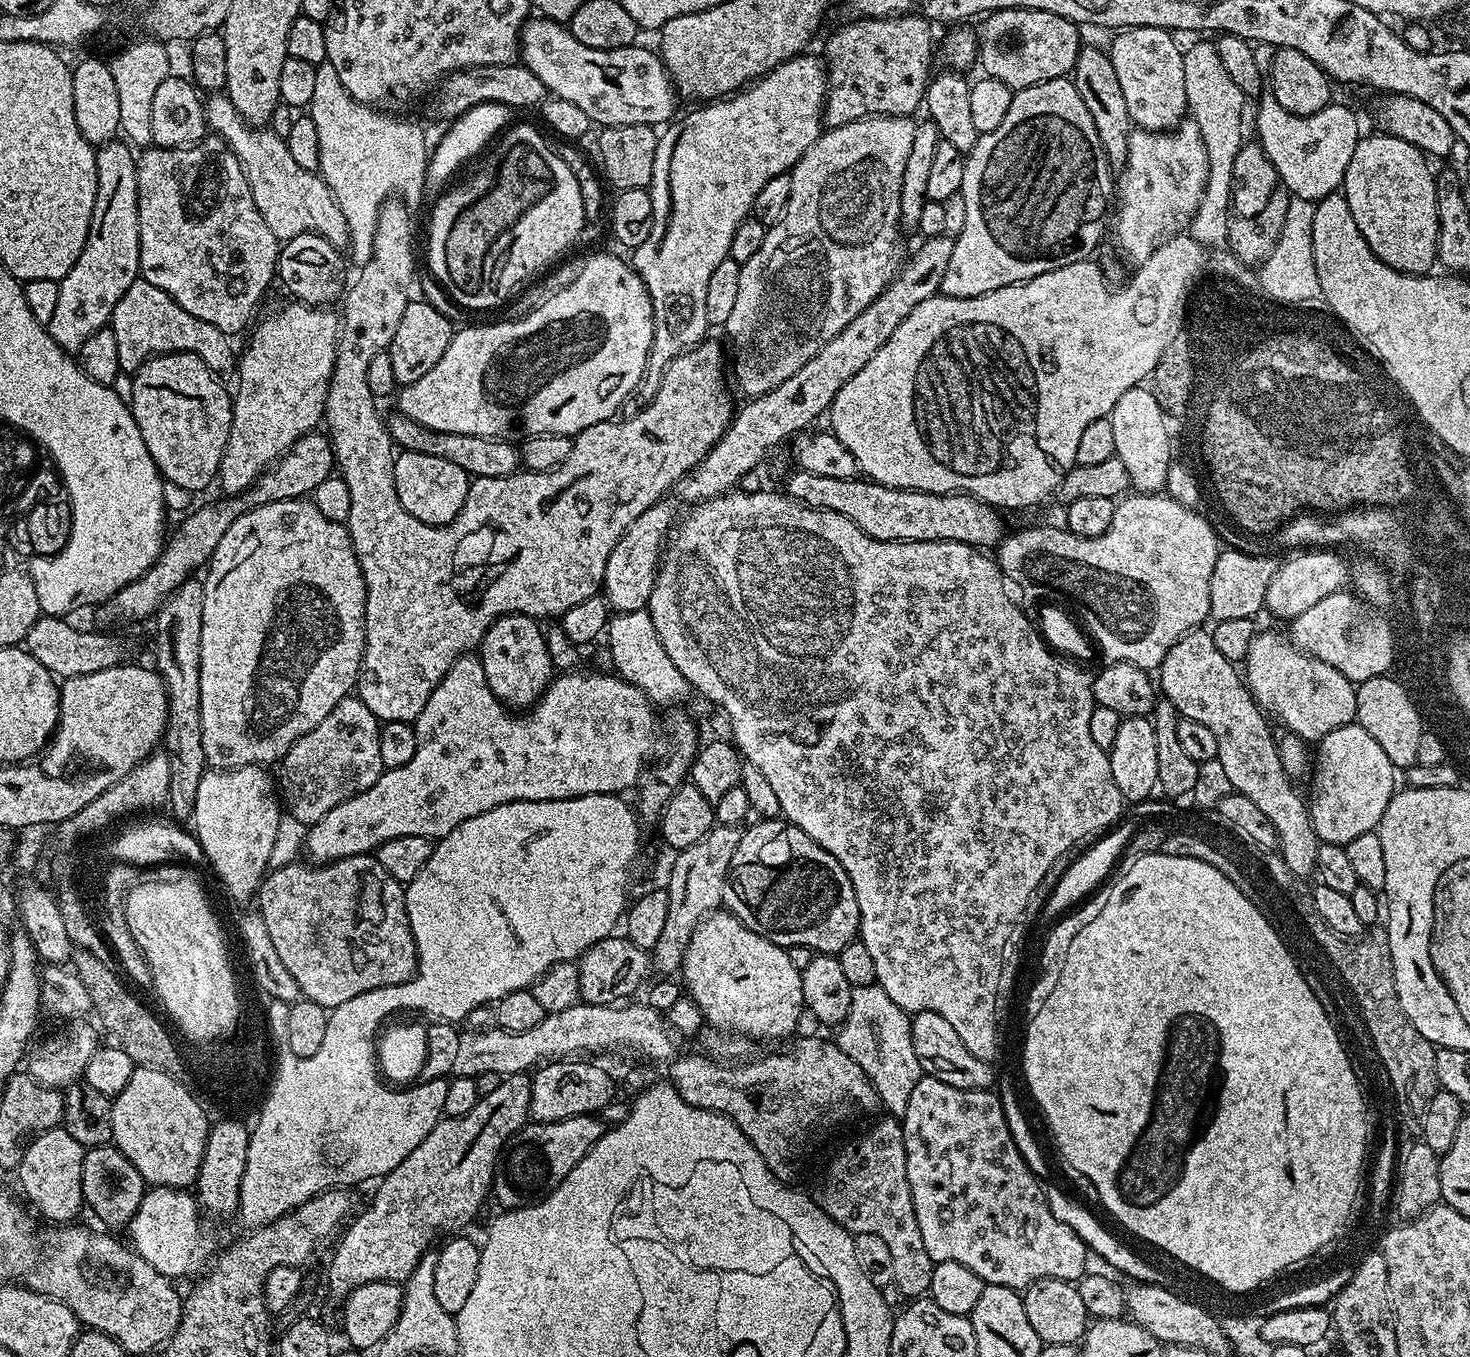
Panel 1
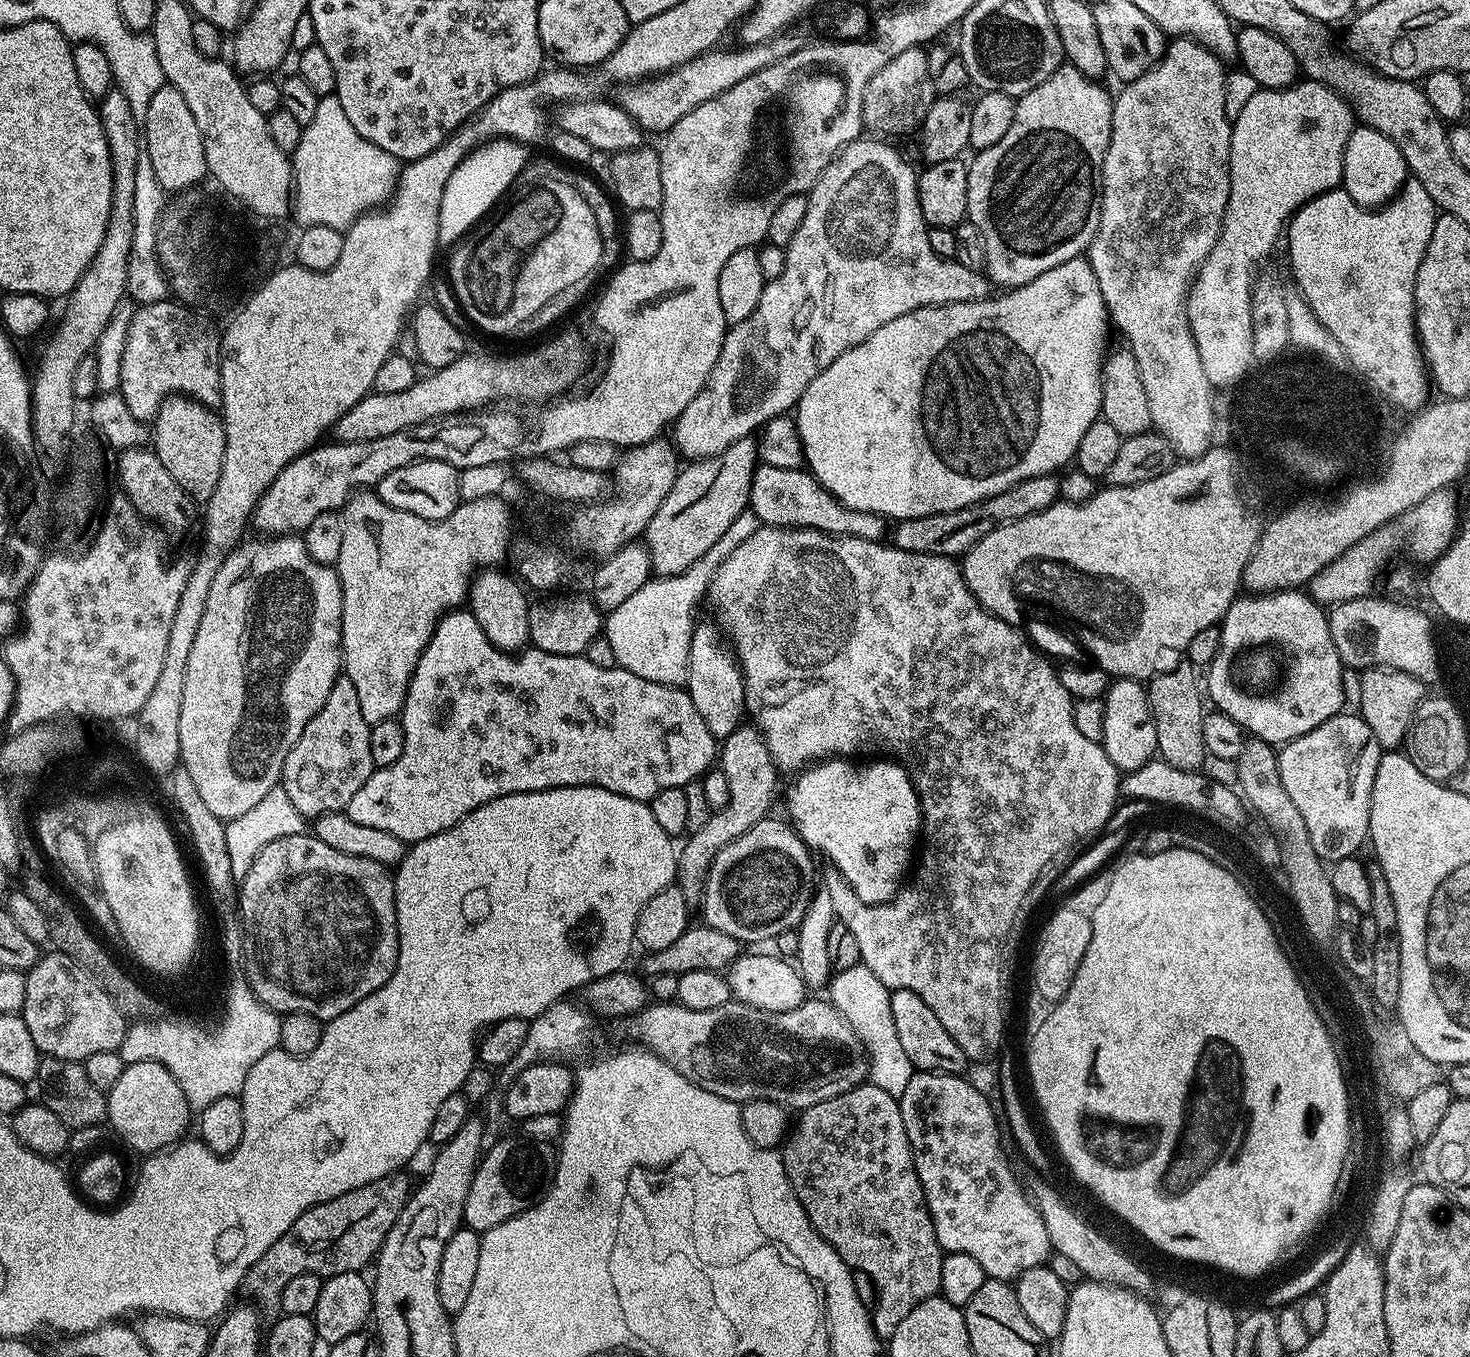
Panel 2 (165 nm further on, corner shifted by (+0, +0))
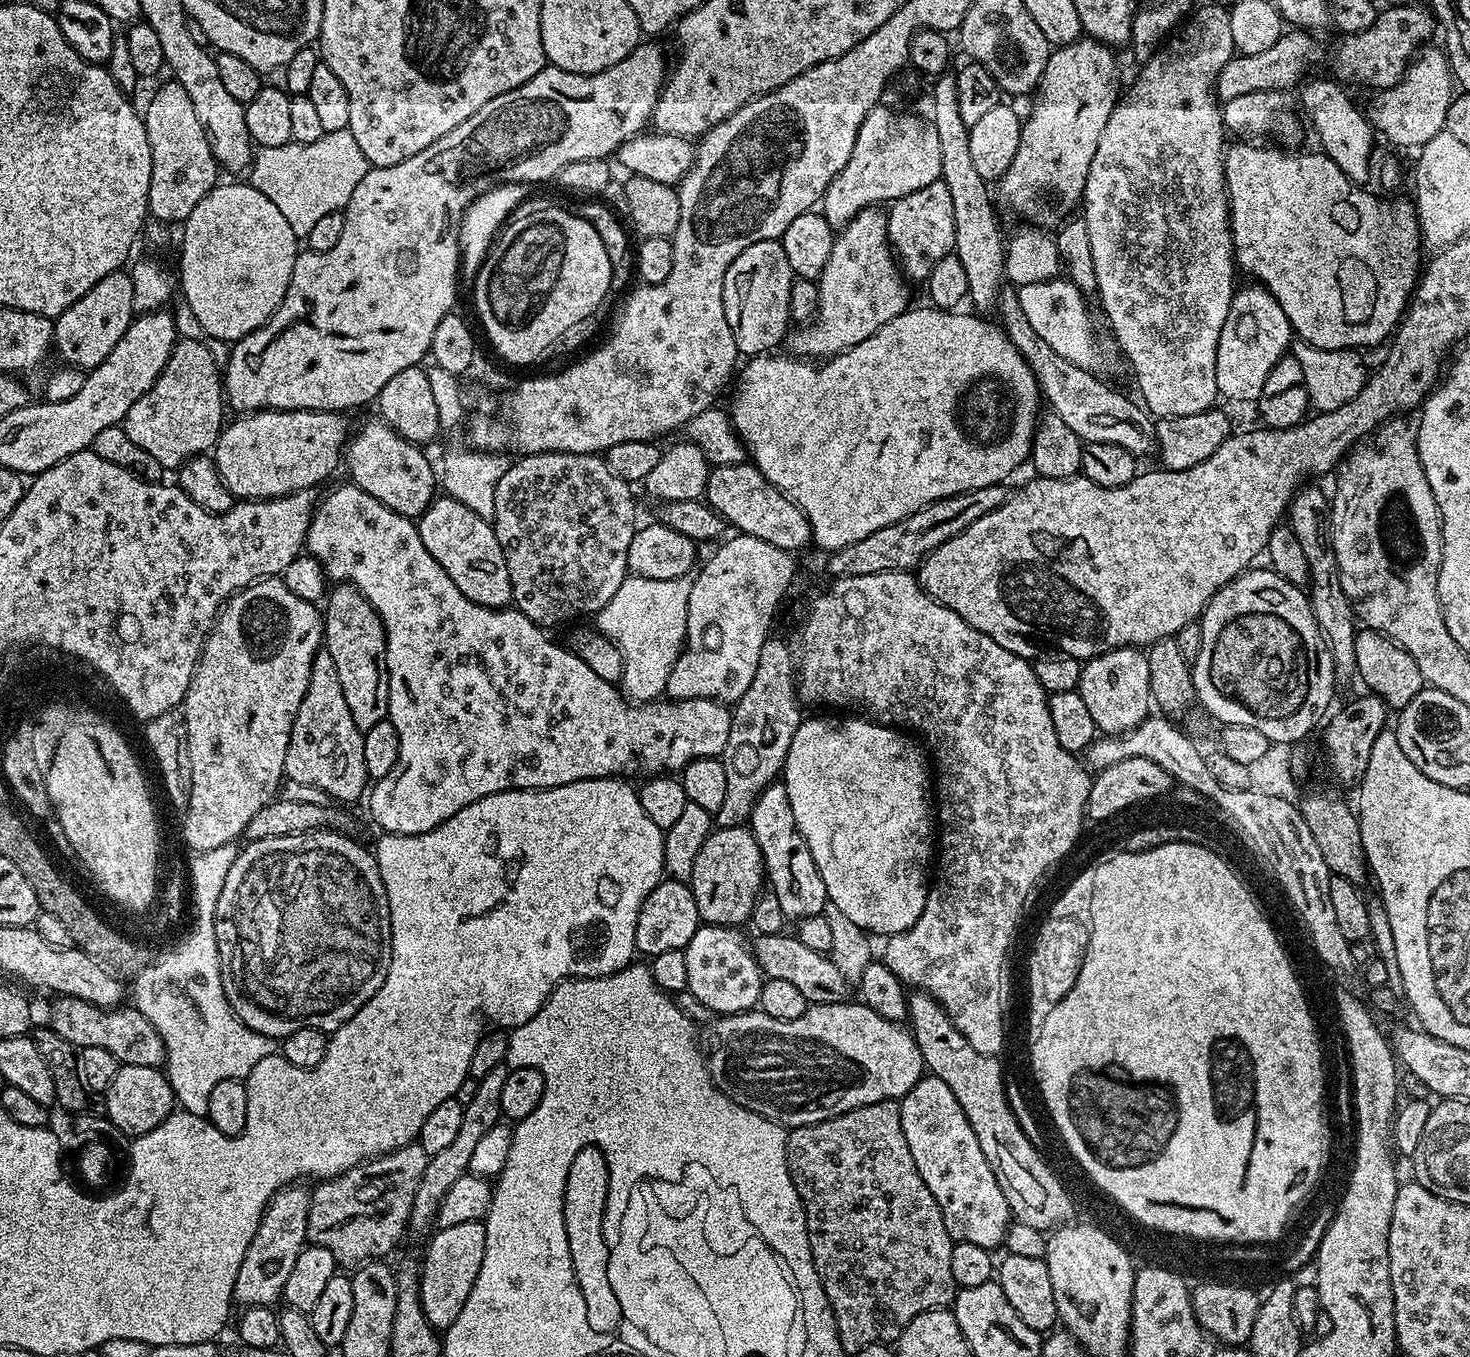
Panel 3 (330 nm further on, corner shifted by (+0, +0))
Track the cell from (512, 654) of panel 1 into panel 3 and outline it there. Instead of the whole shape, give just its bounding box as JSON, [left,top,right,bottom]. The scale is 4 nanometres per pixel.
[418,494,512,608]

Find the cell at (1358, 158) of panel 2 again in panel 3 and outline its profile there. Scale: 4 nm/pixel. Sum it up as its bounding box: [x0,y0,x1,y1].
[1299,79,1374,185]

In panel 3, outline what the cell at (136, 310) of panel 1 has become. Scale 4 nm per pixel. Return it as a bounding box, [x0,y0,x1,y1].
[124,339,226,470]

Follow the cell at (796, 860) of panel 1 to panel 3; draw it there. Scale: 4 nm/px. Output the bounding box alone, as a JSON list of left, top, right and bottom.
[690,827,766,925]

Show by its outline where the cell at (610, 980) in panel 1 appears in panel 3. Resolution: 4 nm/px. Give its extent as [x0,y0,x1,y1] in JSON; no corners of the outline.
[751,934,850,1004]

